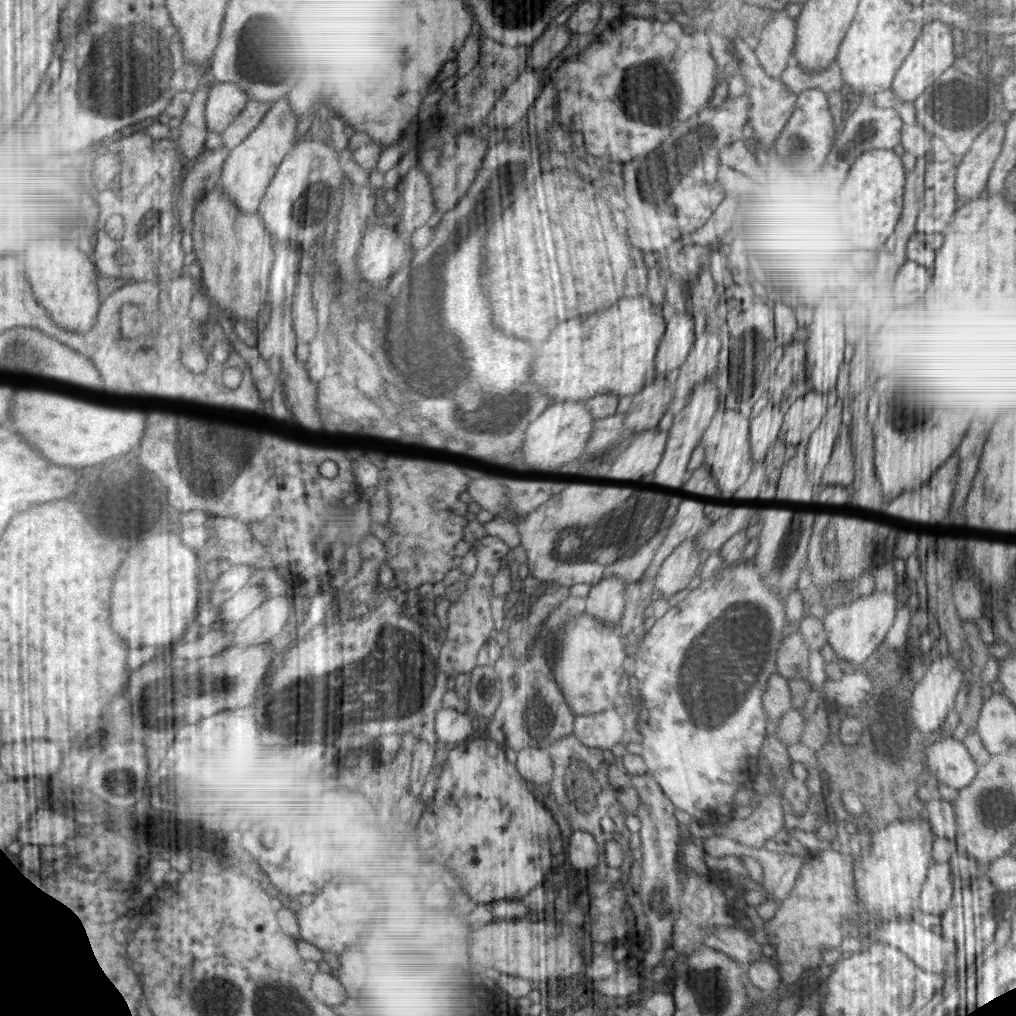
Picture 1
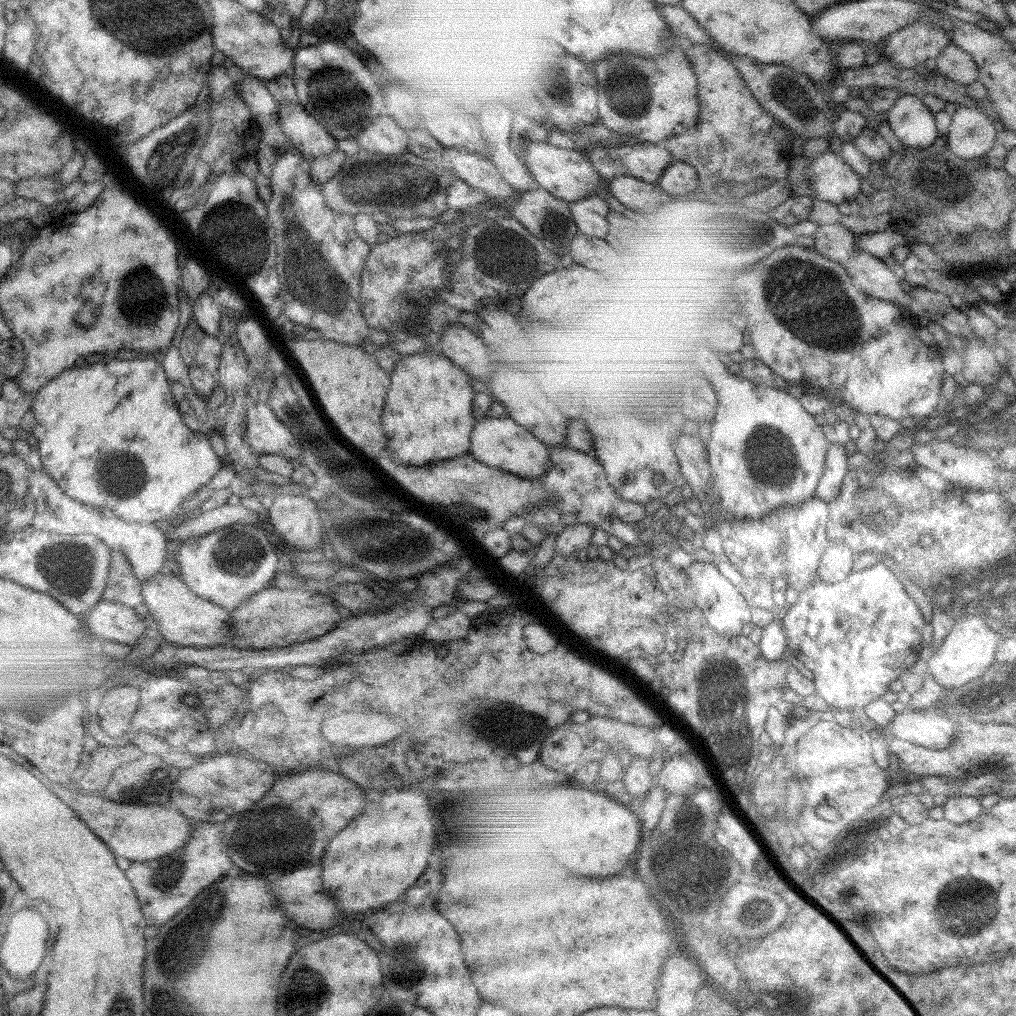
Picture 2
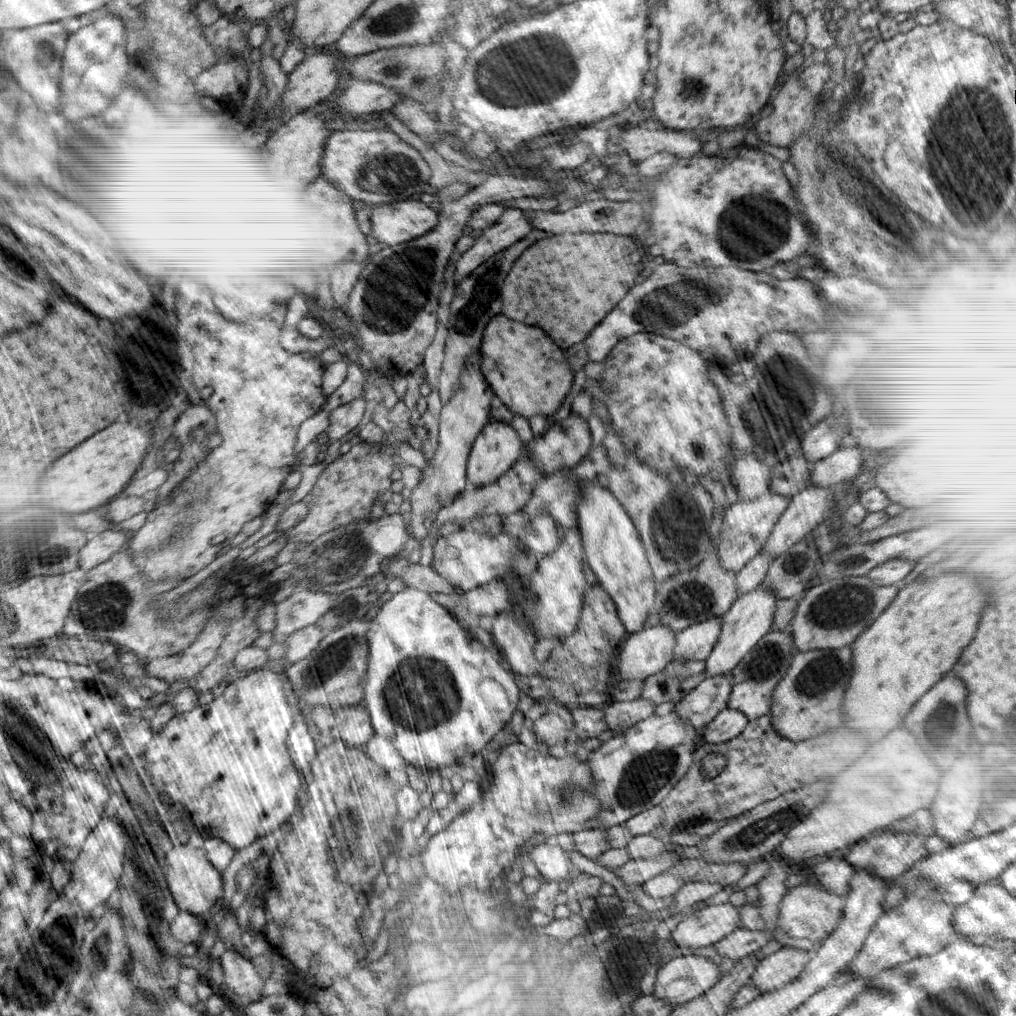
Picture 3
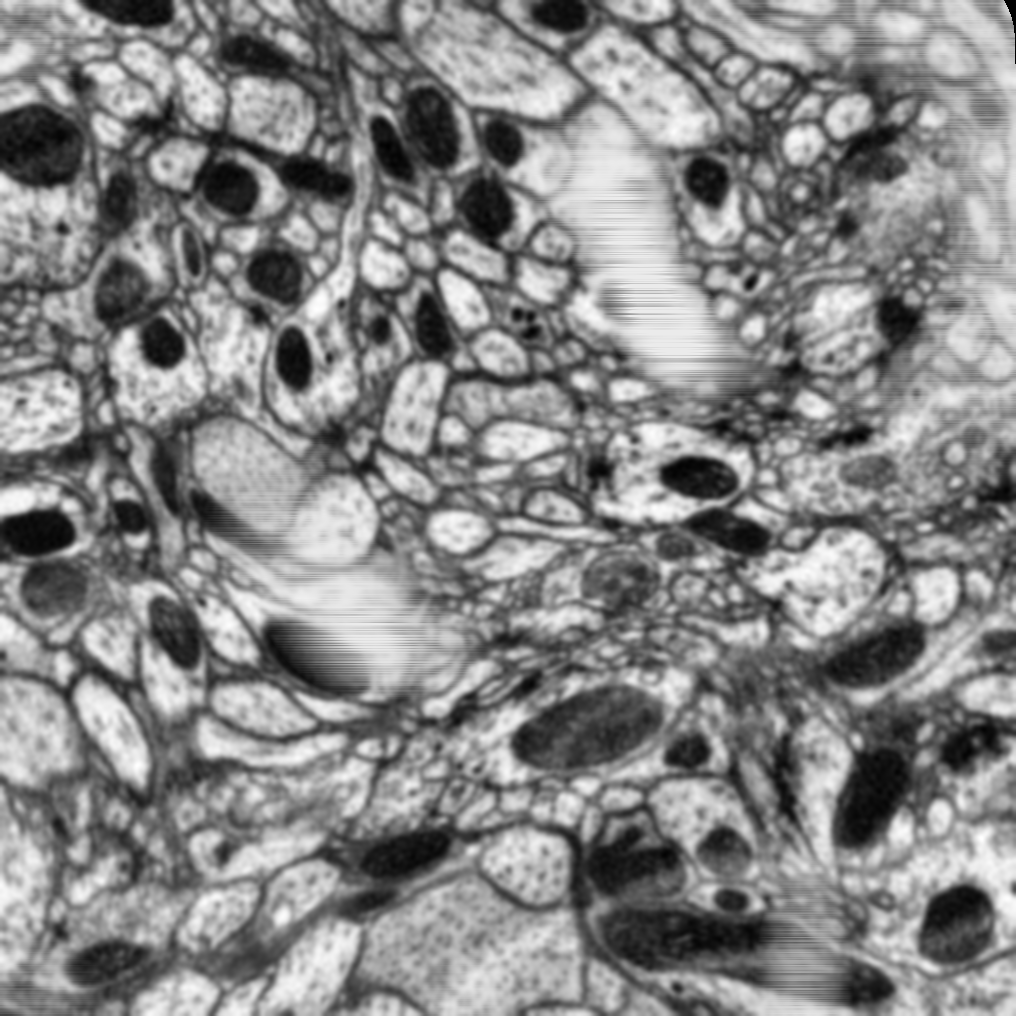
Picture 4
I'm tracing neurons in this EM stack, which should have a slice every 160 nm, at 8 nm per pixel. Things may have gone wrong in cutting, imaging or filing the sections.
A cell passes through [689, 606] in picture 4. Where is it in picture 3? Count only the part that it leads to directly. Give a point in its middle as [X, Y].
[300, 611]

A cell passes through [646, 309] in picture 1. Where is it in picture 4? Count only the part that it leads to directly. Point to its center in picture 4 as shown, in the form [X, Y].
[338, 521]

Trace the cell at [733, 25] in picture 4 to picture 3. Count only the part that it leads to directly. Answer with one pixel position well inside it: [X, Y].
[977, 862]

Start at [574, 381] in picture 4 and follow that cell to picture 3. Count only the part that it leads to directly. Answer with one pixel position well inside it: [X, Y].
[590, 722]

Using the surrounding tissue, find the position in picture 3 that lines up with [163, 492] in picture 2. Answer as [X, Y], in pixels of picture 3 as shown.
[476, 113]

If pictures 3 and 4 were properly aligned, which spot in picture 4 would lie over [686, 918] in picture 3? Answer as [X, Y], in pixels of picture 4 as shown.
[786, 155]

